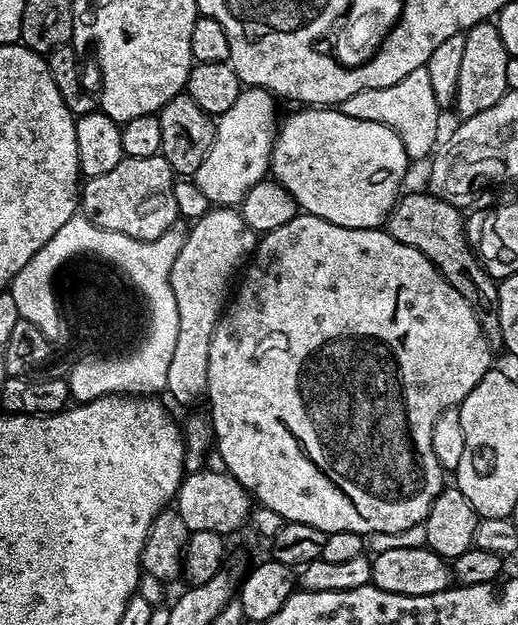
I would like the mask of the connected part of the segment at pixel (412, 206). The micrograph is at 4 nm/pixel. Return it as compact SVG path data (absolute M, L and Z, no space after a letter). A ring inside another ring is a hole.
M404 193L395 203L385 223L385 229L393 240L401 240L401 244L409 244L417 248L431 263L469 300L475 314L487 333L488 339L495 340L499 336L499 288L496 279L489 276L487 269L479 260L479 255L473 249L473 242L467 239L467 230L463 227L463 214L454 201L440 198L434 193L407 194Z

